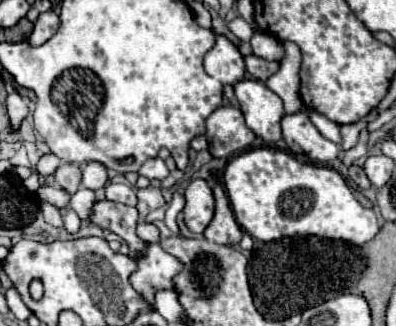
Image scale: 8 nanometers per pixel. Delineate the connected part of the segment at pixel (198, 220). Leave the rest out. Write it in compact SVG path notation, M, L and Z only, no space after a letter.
M192 179L186 187L186 207L184 219L190 231L202 233L214 217L214 197L212 187L206 179Z

